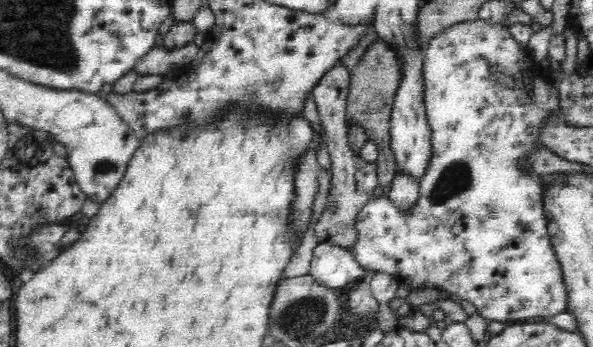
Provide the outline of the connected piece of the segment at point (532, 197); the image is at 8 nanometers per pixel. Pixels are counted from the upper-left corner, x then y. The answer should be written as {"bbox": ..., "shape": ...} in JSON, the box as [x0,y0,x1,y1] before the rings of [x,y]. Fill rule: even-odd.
{"bbox":[351,19,567,324],"shape":[[[476,19],[475,21],[465,22],[459,24],[458,26],[453,26],[450,30],[447,30],[444,34],[440,34],[437,37],[434,37],[432,41],[430,41],[430,46],[423,53],[422,59],[422,79],[423,79],[423,107],[425,110],[426,118],[428,121],[428,126],[431,130],[431,138],[432,138],[432,159],[430,159],[430,165],[428,165],[428,169],[426,169],[426,175],[422,177],[422,180],[419,184],[420,197],[418,197],[418,203],[416,203],[416,209],[412,209],[408,215],[405,213],[400,213],[393,205],[392,202],[383,195],[378,198],[371,198],[370,201],[364,204],[364,207],[354,216],[353,219],[353,228],[355,229],[355,240],[351,245],[351,252],[354,254],[354,258],[358,261],[358,264],[371,273],[375,272],[386,272],[392,274],[396,279],[400,279],[405,283],[409,283],[411,289],[422,287],[422,286],[436,286],[436,288],[440,288],[450,292],[451,294],[458,295],[460,299],[464,301],[470,302],[471,306],[475,308],[475,313],[483,317],[484,319],[488,319],[488,321],[501,321],[502,323],[511,324],[511,323],[522,323],[525,322],[526,319],[530,319],[530,317],[544,317],[544,318],[552,318],[555,315],[566,312],[567,306],[567,293],[565,290],[565,285],[563,284],[563,278],[561,277],[561,268],[558,266],[558,261],[556,260],[556,256],[554,255],[551,241],[546,229],[546,220],[544,217],[544,210],[542,205],[542,188],[543,183],[545,182],[544,177],[540,175],[540,177],[536,177],[534,181],[532,181],[531,177],[525,175],[525,173],[521,173],[519,169],[517,169],[517,163],[519,159],[526,153],[527,149],[530,149],[532,146],[535,146],[539,143],[539,134],[540,134],[540,125],[542,125],[542,119],[544,119],[544,115],[548,115],[548,112],[559,111],[559,103],[558,103],[558,90],[556,88],[556,84],[554,84],[550,78],[545,79],[541,77],[537,72],[534,71],[534,61],[529,55],[530,51],[527,49],[520,48],[516,45],[515,39],[510,35],[509,26],[505,26],[503,23],[490,26],[484,24],[482,21]]]}

